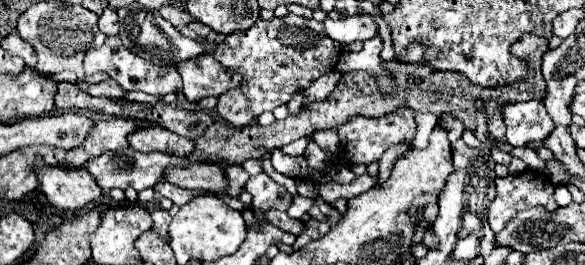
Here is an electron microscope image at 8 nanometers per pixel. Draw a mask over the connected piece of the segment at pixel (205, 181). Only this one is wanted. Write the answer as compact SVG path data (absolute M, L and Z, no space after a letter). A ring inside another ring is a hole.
M188 164L188 168L172 168L164 182L172 182L180 188L194 188L206 192L222 192L226 186L226 176L216 164Z

